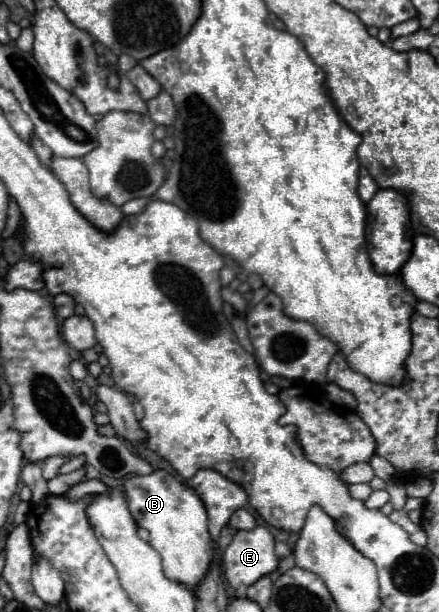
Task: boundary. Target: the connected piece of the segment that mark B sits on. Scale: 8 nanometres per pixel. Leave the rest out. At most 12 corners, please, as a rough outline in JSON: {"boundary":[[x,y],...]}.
{"boundary":[[166,471],[124,497],[164,575],[194,591],[216,559],[206,509]]}

